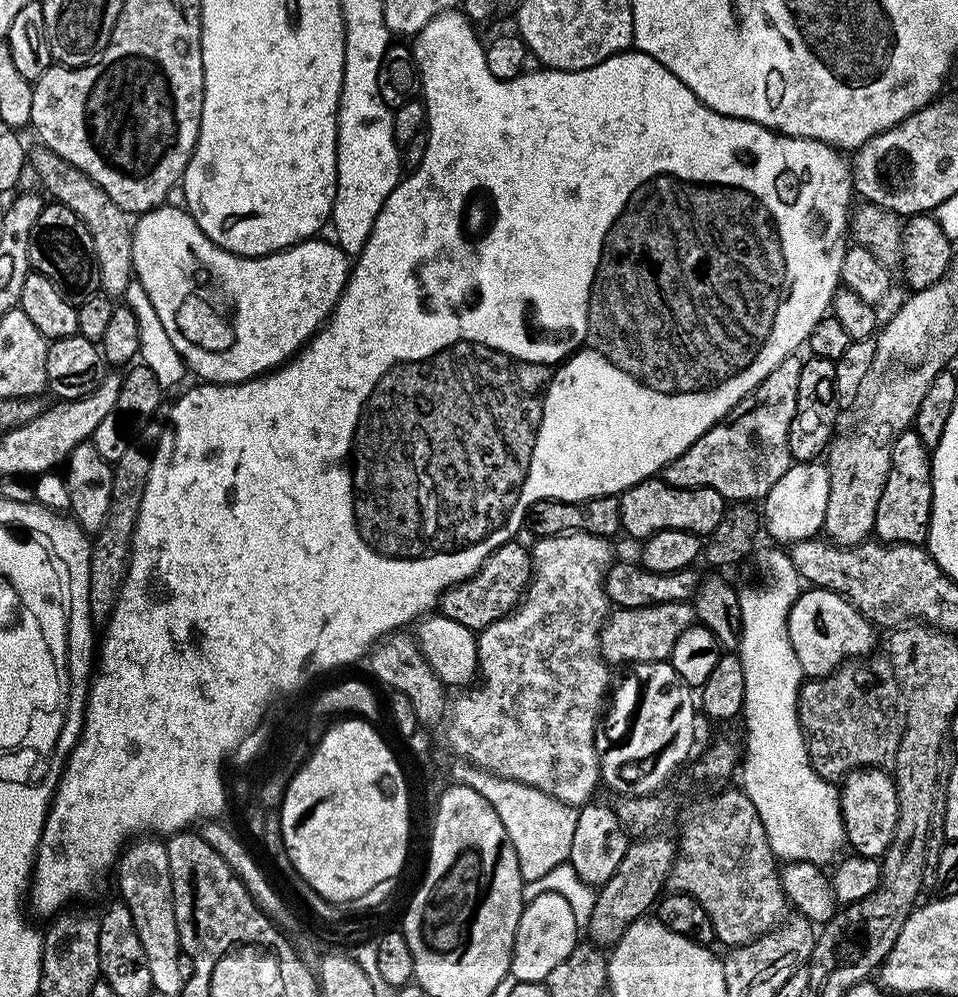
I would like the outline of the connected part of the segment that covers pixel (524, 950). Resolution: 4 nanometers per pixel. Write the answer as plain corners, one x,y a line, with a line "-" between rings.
542,894
527,901
516,931
511,975
516,976
517,981
547,981
550,970
554,970
558,962
562,962
578,947
576,931
578,931
576,919
570,911
570,905
566,903
566,898
562,898
562,894

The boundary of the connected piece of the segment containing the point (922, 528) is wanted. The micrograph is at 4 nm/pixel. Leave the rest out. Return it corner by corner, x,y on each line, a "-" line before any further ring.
915,430
898,434
894,450
890,450
890,474
886,486
882,486
882,498
878,498
878,514
874,514
874,536
877,541
886,544
923,545
928,538
930,514
932,513
932,454
918,438

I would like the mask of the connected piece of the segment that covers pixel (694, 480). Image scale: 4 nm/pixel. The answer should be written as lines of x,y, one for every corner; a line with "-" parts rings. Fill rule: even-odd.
796,354
778,362
738,406
662,469
662,479
671,488
718,490
728,502
763,501
774,490
774,482
794,463
788,439
790,422
794,422
794,410
798,406
798,378
803,365
804,360

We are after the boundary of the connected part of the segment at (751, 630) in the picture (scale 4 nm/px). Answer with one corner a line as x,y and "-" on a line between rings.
787,551
784,552
768,552
761,558
760,564
764,567
764,572
768,575
768,581
760,584
757,588
752,588
749,592
741,591
741,634
738,655
742,662
742,674
746,678
746,690
744,691
744,711
742,713
742,721
748,727
748,752
742,756
742,772
744,768
744,784
742,783
742,791
750,798
750,802
754,802
754,810
758,814
758,818
762,822
762,826
766,830
766,838
768,845
781,861
808,861
819,866
826,865
828,859
835,854
841,847
845,847
844,839
844,819
840,813
840,794
835,783
822,779
820,775
812,769
812,763
808,761
808,747
804,741
804,731
800,728
800,715
798,714
798,698
800,697
800,686
804,683
806,677
802,666
798,662
798,654
794,654
794,646
790,646
790,638
788,637
788,615
792,609
792,604
796,601
796,597
802,591
802,581
798,570
794,570
792,557

